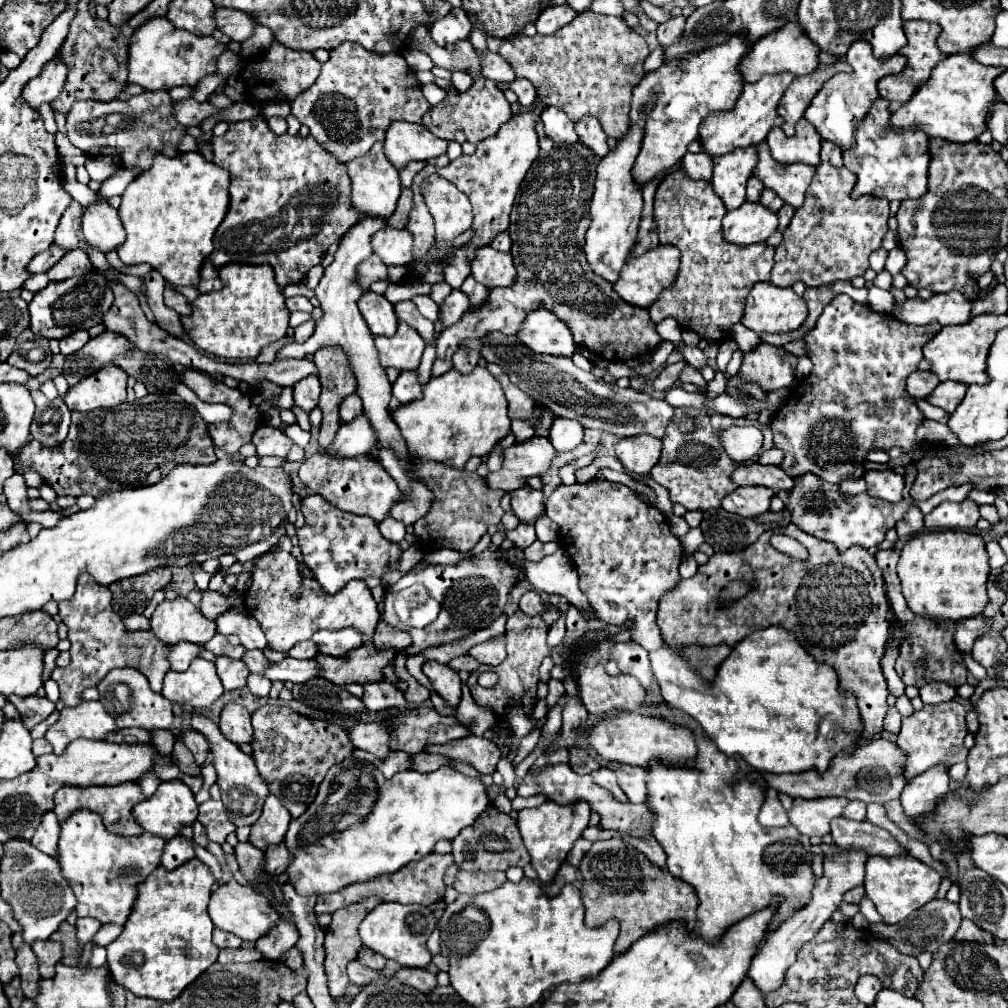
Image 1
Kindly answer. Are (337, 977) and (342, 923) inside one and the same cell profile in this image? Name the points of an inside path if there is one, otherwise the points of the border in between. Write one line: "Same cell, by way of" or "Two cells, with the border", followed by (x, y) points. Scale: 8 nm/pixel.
Same cell, by way of (335, 969)

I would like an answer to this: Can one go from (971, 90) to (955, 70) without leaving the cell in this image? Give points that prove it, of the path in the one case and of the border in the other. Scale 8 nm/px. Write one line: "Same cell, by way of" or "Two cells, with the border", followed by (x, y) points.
Same cell, by way of (964, 80)

